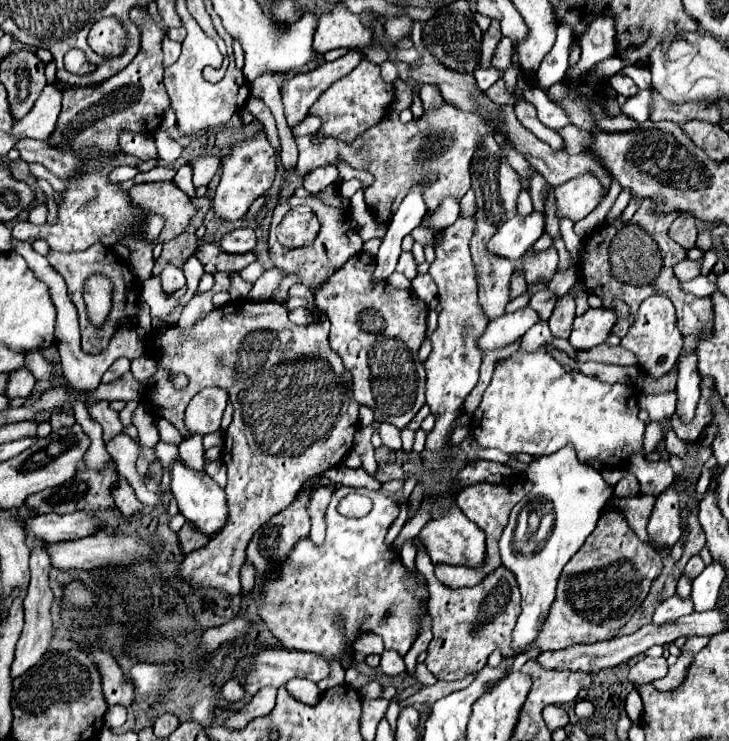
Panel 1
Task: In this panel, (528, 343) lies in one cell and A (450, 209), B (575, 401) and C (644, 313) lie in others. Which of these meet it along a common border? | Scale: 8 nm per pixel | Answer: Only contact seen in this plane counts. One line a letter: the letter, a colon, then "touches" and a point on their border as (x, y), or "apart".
A: apart
B: touches (533, 351)
C: apart

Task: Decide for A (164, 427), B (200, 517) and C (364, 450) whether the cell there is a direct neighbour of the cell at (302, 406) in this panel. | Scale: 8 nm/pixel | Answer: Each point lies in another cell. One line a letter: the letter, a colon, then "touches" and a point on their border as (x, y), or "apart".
A: touches (172, 425)
B: touches (227, 512)
C: touches (354, 436)

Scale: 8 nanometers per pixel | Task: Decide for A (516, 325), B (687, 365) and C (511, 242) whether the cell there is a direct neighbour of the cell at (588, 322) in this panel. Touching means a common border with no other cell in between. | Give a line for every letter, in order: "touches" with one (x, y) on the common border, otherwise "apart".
A: apart
B: apart
C: apart

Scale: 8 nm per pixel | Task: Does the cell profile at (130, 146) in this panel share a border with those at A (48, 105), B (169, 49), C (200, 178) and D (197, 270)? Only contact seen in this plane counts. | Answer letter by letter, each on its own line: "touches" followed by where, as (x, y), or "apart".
A: apart
B: apart
C: apart
D: apart

